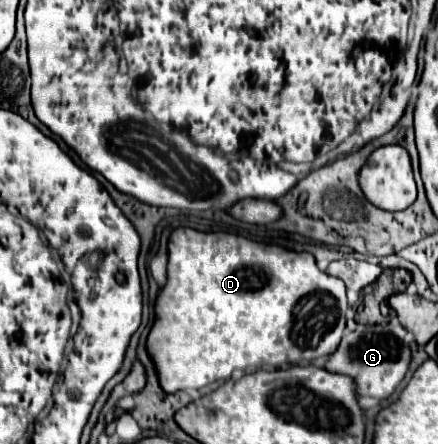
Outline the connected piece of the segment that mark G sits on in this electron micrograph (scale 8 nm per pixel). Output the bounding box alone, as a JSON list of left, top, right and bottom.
[326,319,412,399]

